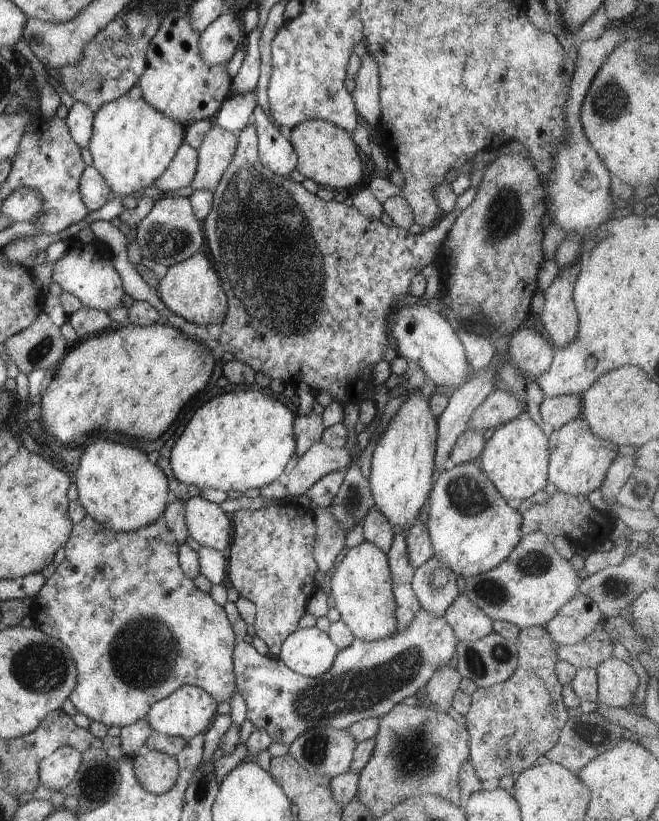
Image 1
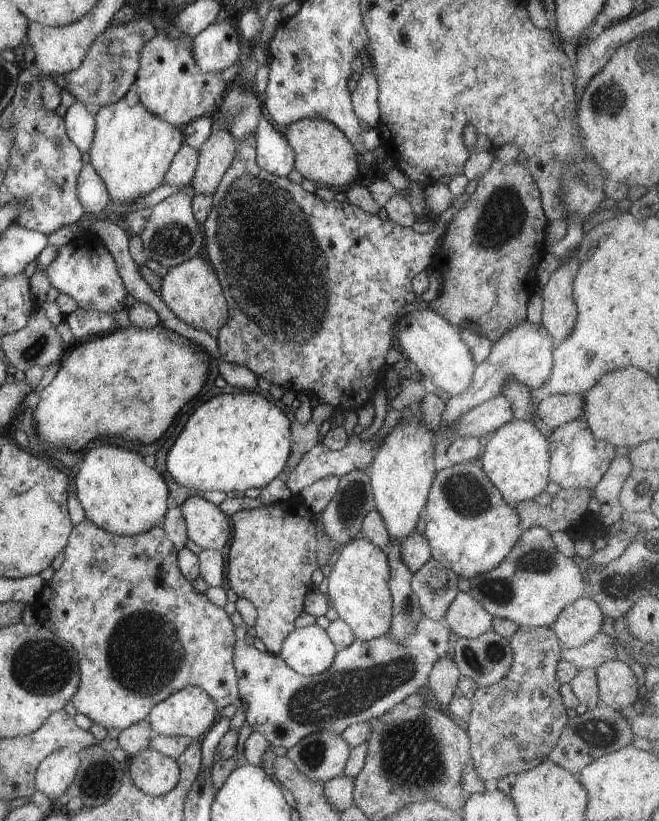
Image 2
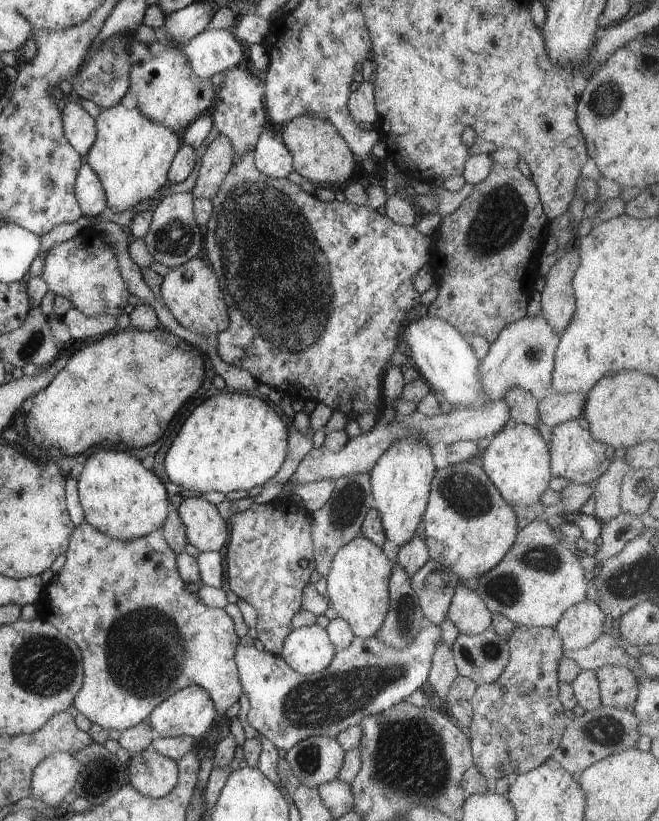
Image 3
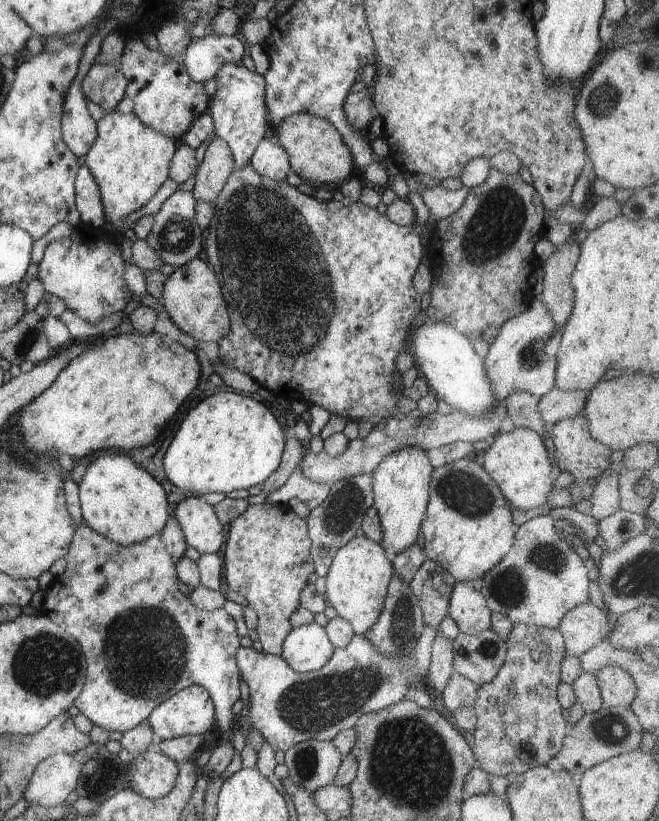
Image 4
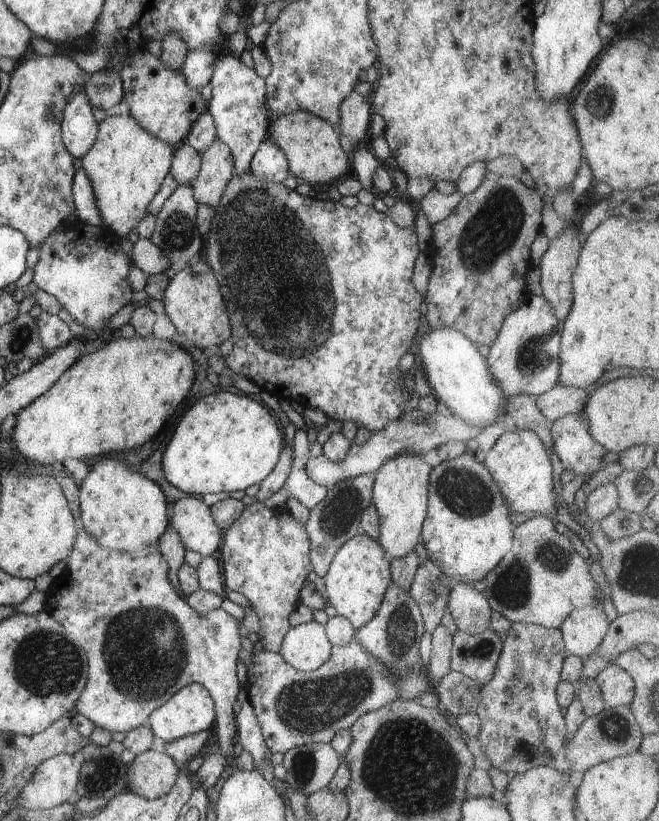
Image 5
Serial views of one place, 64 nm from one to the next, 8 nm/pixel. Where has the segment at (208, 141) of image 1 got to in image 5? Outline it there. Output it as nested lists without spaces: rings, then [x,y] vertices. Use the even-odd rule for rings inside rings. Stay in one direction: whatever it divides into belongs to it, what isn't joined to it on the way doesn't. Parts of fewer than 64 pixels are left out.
[[[220,140],[214,141],[201,153],[201,169],[196,180],[191,184],[196,202],[216,208],[234,175],[229,146]]]

